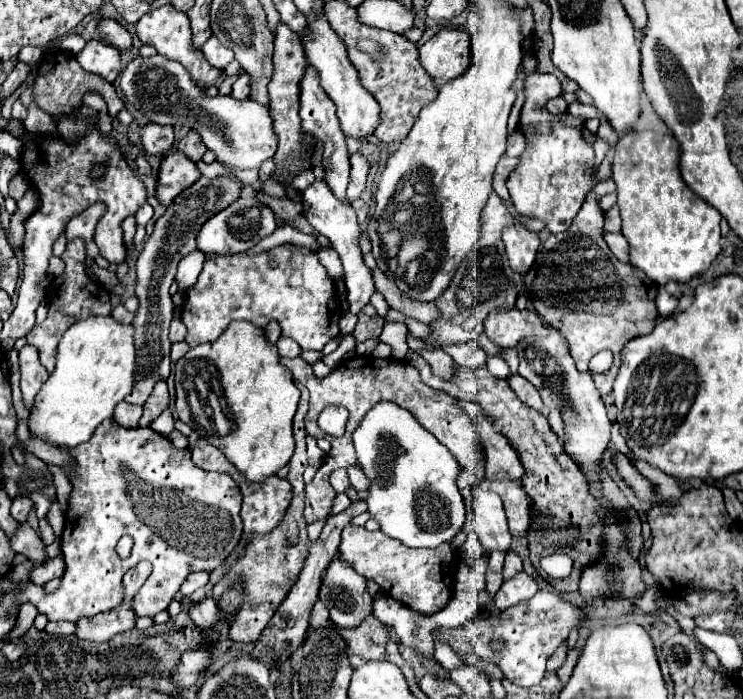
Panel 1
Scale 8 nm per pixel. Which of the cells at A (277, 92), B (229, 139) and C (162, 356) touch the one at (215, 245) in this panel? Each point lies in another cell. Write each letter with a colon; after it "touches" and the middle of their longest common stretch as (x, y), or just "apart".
A: apart
B: apart
C: touches (209, 219)

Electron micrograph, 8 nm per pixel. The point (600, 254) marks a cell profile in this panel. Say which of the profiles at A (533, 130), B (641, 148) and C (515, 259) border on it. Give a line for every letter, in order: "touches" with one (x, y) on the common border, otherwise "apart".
A: touches (575, 217)
B: touches (645, 274)
C: touches (534, 259)

